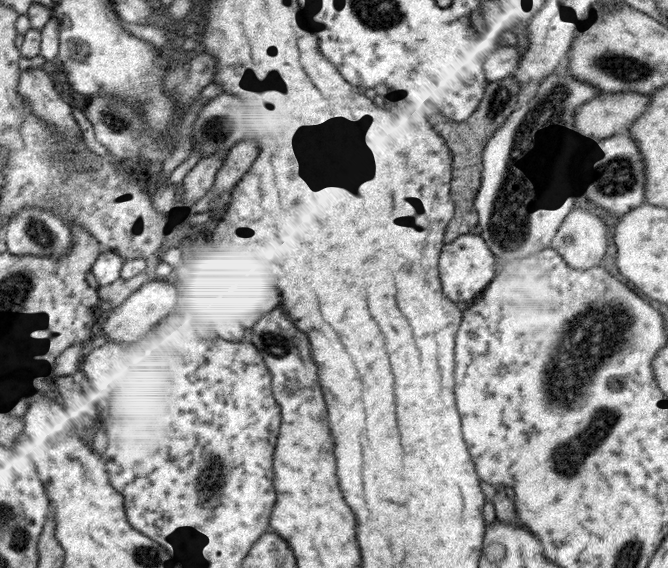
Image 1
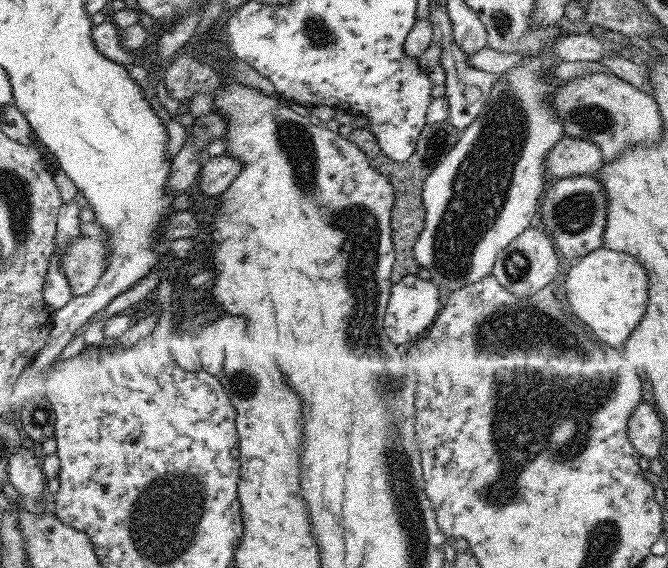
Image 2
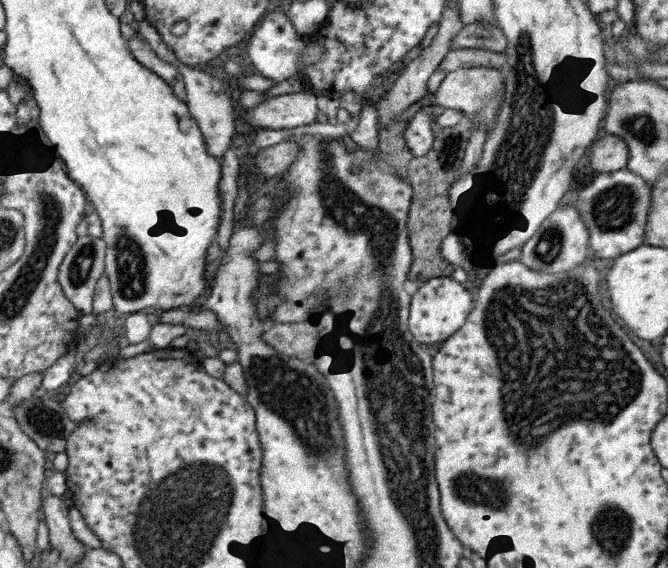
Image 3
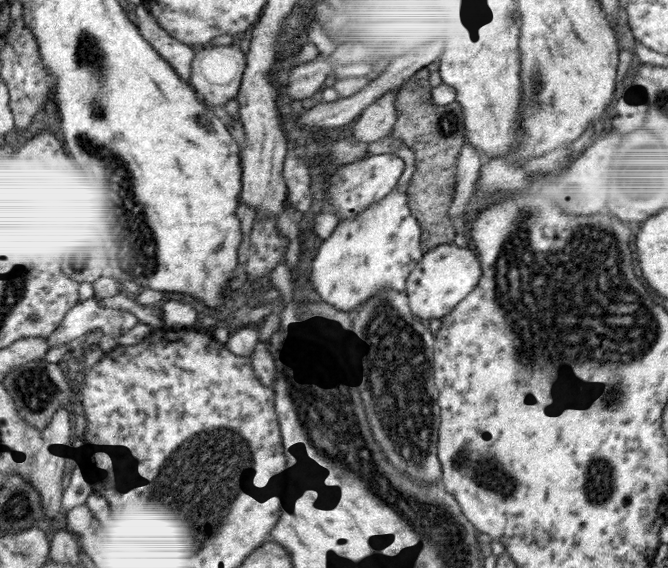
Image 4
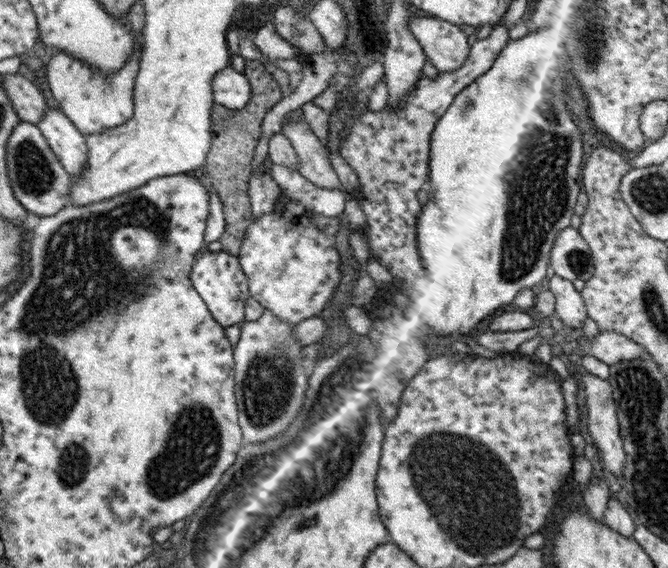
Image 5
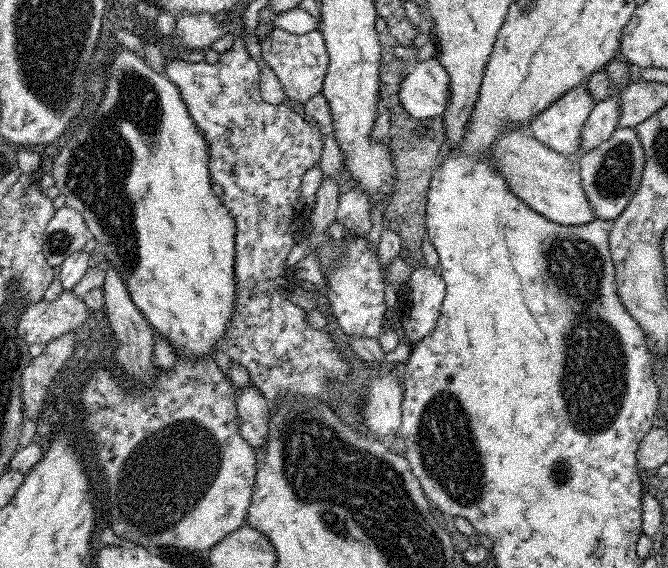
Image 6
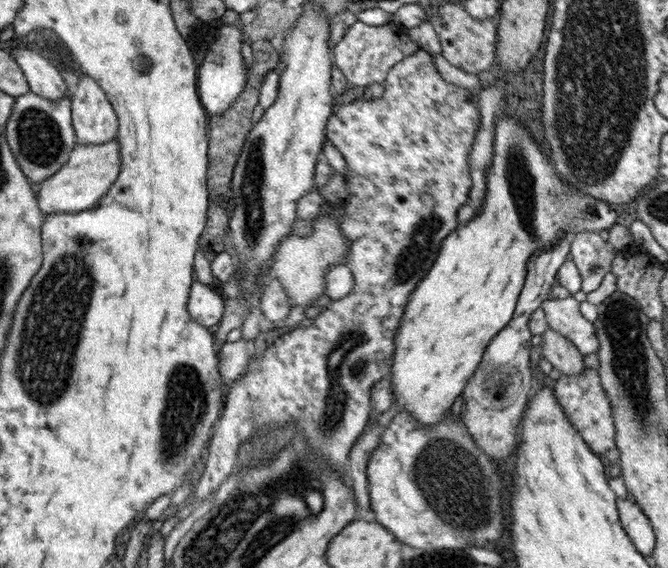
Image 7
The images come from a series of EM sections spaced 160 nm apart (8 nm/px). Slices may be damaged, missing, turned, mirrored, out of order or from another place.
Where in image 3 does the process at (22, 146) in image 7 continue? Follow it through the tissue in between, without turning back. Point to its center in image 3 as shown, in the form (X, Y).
(614, 205)

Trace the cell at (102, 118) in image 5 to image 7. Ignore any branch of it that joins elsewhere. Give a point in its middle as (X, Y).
(95, 119)

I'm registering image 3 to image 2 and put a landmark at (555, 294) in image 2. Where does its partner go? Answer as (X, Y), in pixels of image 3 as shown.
(578, 293)

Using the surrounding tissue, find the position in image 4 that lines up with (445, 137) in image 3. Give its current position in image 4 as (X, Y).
(447, 106)

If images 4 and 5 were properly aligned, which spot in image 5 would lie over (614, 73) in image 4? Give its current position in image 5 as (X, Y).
(58, 72)

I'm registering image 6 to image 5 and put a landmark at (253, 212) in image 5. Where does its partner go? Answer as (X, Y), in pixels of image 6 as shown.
(389, 216)

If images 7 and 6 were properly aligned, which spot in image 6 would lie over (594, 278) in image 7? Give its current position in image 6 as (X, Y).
(57, 246)

